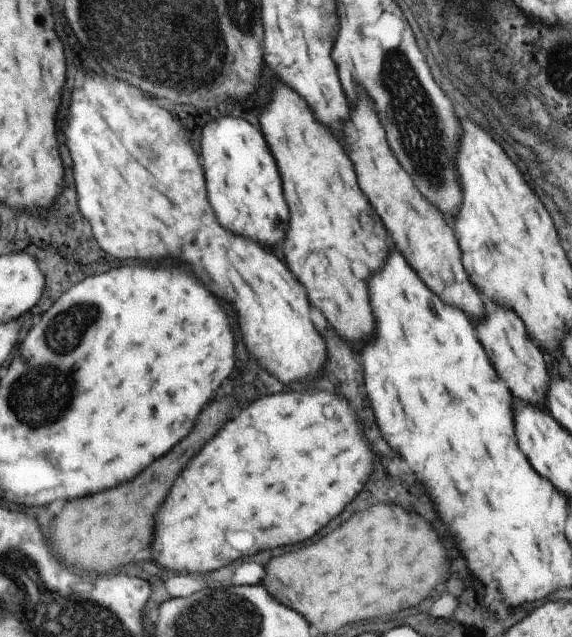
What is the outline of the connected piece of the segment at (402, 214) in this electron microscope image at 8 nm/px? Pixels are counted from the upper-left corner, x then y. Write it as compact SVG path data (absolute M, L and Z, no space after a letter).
M363 93L359 95L357 109L351 113L351 119L345 123L343 133L347 135L347 153L351 153L349 157L355 163L359 187L371 201L375 211L381 215L397 251L423 279L423 283L431 287L435 295L445 299L447 305L459 307L465 315L469 315L471 321L483 321L485 307L479 293L469 283L467 273L463 271L461 249L457 245L453 229L445 223L443 215L433 205L429 205L423 195L419 195L411 177L397 163L395 155L387 145L379 117L375 115L371 101Z

